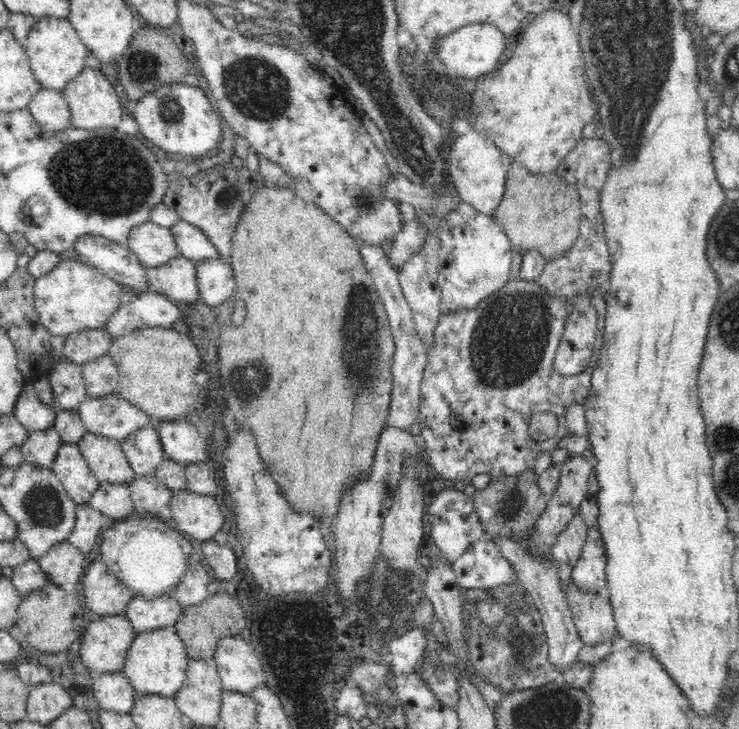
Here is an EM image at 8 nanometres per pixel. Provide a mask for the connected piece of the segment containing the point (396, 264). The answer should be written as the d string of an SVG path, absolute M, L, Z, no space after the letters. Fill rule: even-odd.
M417 219L403 224L403 229L396 233L387 254L389 265L398 271L403 264L423 245L427 230Z

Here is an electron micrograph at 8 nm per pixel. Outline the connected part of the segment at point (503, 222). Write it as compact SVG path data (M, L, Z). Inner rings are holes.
M513 161L507 168L506 190L492 217L521 255L535 249L546 262L564 256L579 235L581 202L578 191L552 171L532 174L523 164Z

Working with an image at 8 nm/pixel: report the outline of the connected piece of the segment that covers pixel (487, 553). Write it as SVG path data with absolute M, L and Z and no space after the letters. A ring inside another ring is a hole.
M482 538L468 547L462 556L452 563L457 583L461 589L488 589L510 586L518 581L512 565L500 554L496 543L490 538Z

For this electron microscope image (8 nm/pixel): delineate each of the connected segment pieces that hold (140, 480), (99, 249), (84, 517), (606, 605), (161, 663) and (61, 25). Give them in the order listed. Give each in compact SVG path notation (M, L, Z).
M155 474L136 476L128 485L133 504L150 512L154 518L158 518L163 523L171 523L169 504L173 491L166 488Z
M100 235L80 236L74 244L77 259L98 268L120 285L140 291L148 289L145 266L125 244L118 244Z
M89 504L77 505L76 522L67 540L86 556L90 556L92 548L100 540L99 532L106 521L106 516Z
M573 580L567 585L560 583L584 646L600 644L617 636L613 608L607 593L580 591Z
M173 627L137 633L128 649L122 674L136 691L174 697L186 680L187 664L190 662L184 643Z
M46 16L36 21L36 24L30 30L30 34L24 44L26 54L29 58L29 65L34 78L43 86L44 89L63 92L66 84L72 82L86 66L86 56L88 56L88 47L79 39L78 33L74 30L68 18L54 18Z

